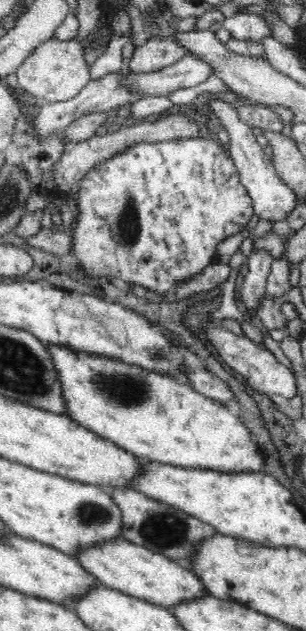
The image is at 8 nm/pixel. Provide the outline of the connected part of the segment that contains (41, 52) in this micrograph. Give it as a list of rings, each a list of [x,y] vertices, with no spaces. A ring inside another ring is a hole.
[[[54,36],[38,45],[30,57],[17,68],[19,86],[42,103],[62,102],[74,98],[88,82],[90,67],[84,58],[84,50],[75,39],[59,42]]]

